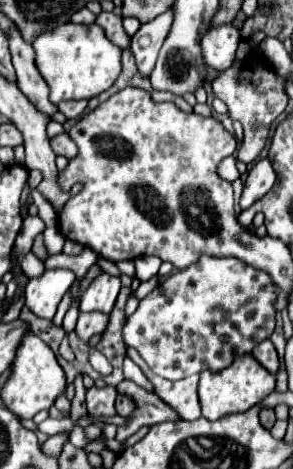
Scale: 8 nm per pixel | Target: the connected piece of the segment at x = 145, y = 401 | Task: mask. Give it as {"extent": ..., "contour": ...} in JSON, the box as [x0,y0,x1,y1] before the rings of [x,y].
{"extent":[115,380,179,441],"contour":[[[123,380],[117,390],[127,396],[133,396],[133,400],[137,402],[137,412],[132,412],[128,417],[127,424],[117,428],[115,439],[118,441],[126,440],[135,434],[141,426],[155,426],[161,422],[179,420],[179,414],[169,404],[159,400],[157,394],[145,392],[143,388],[139,388],[137,384],[133,384],[129,380]]]}

